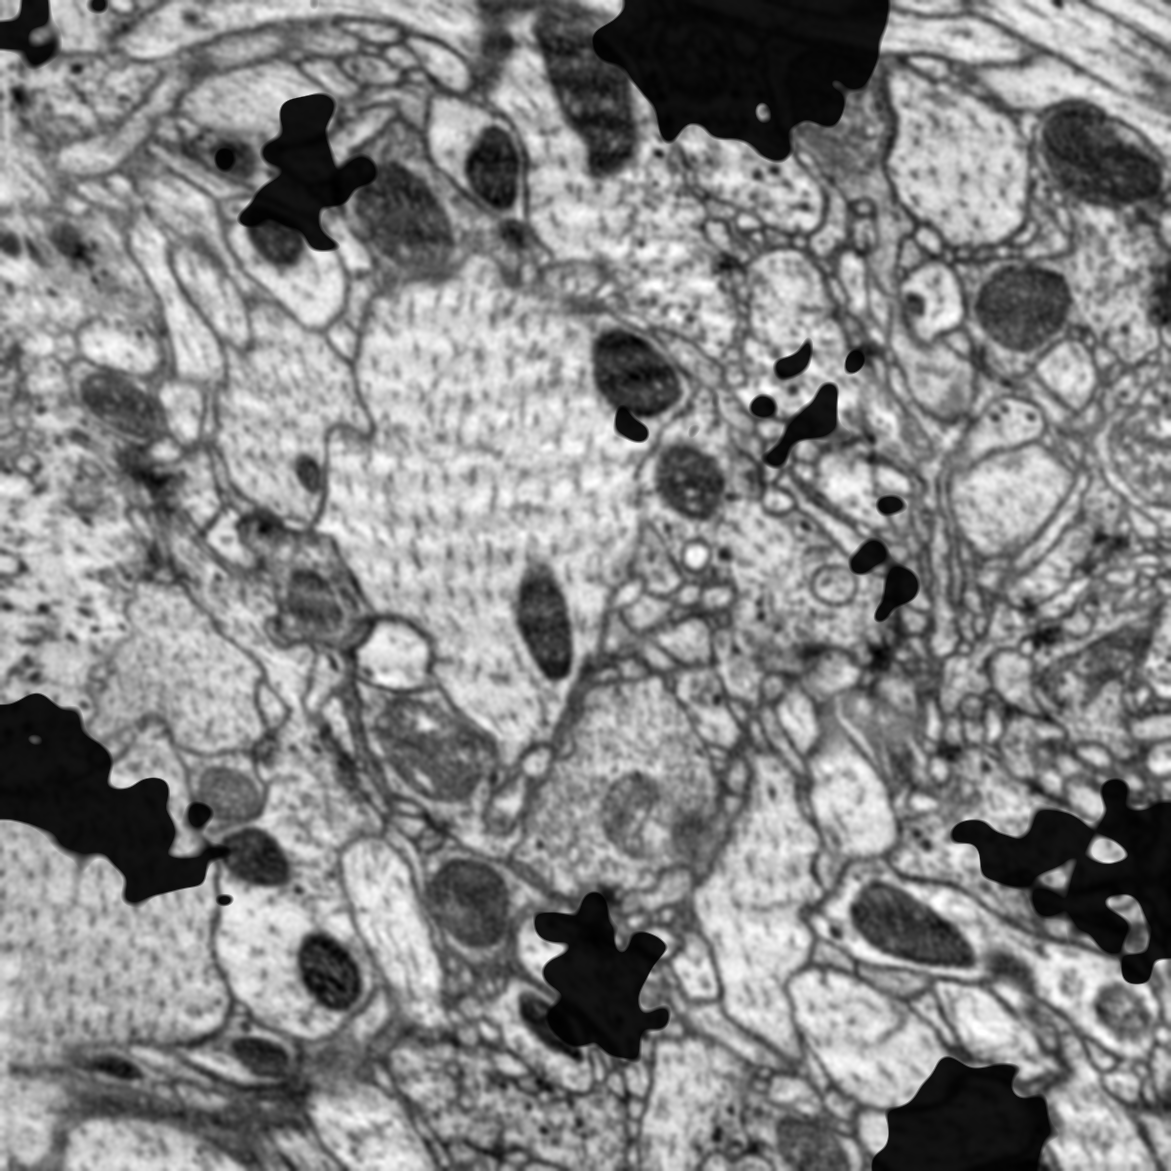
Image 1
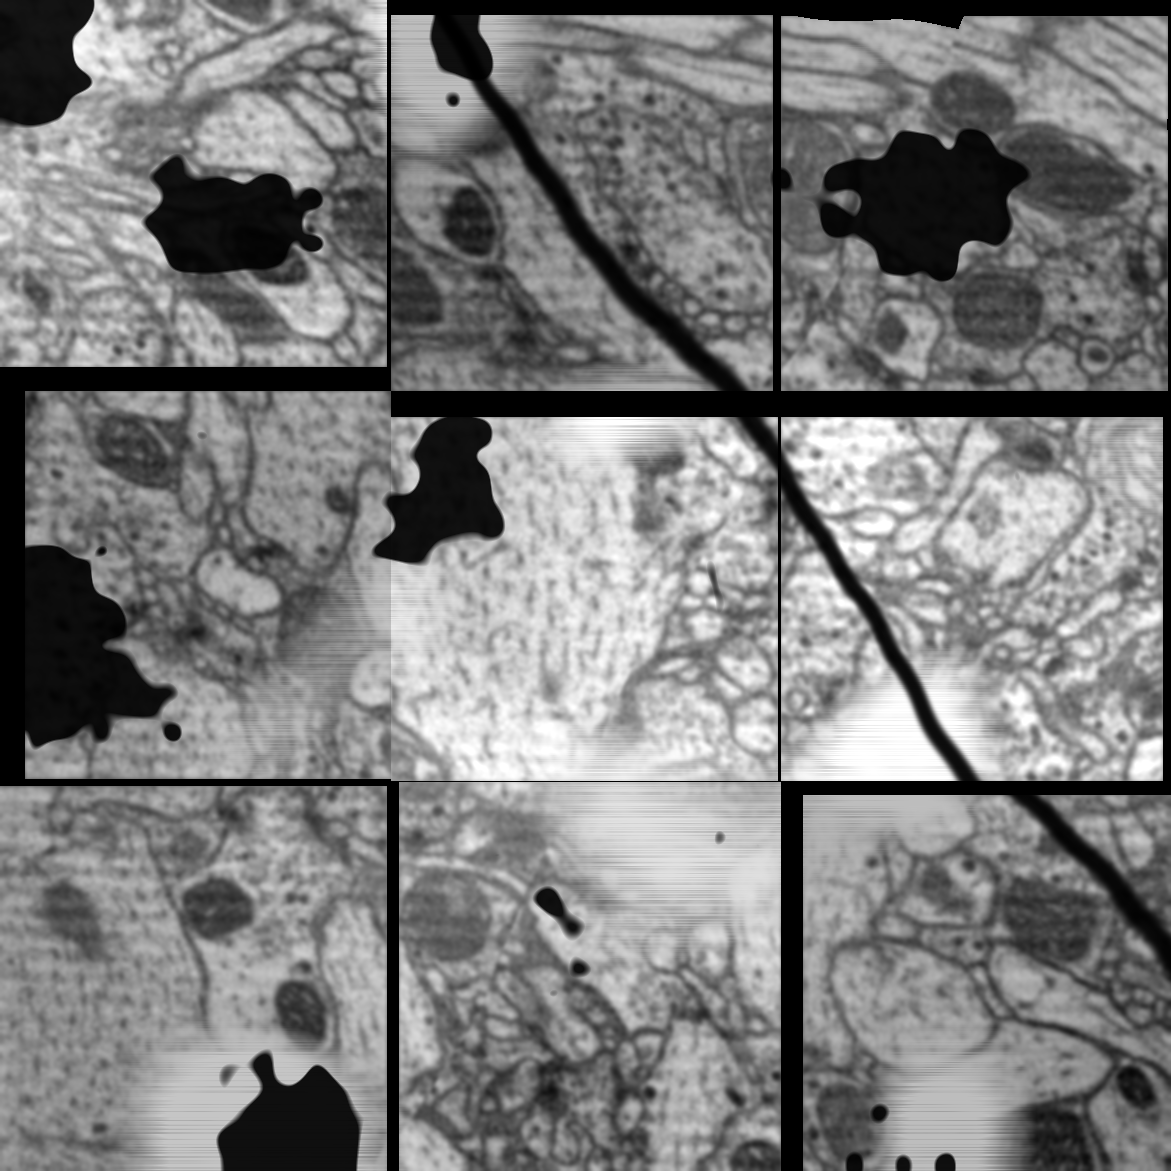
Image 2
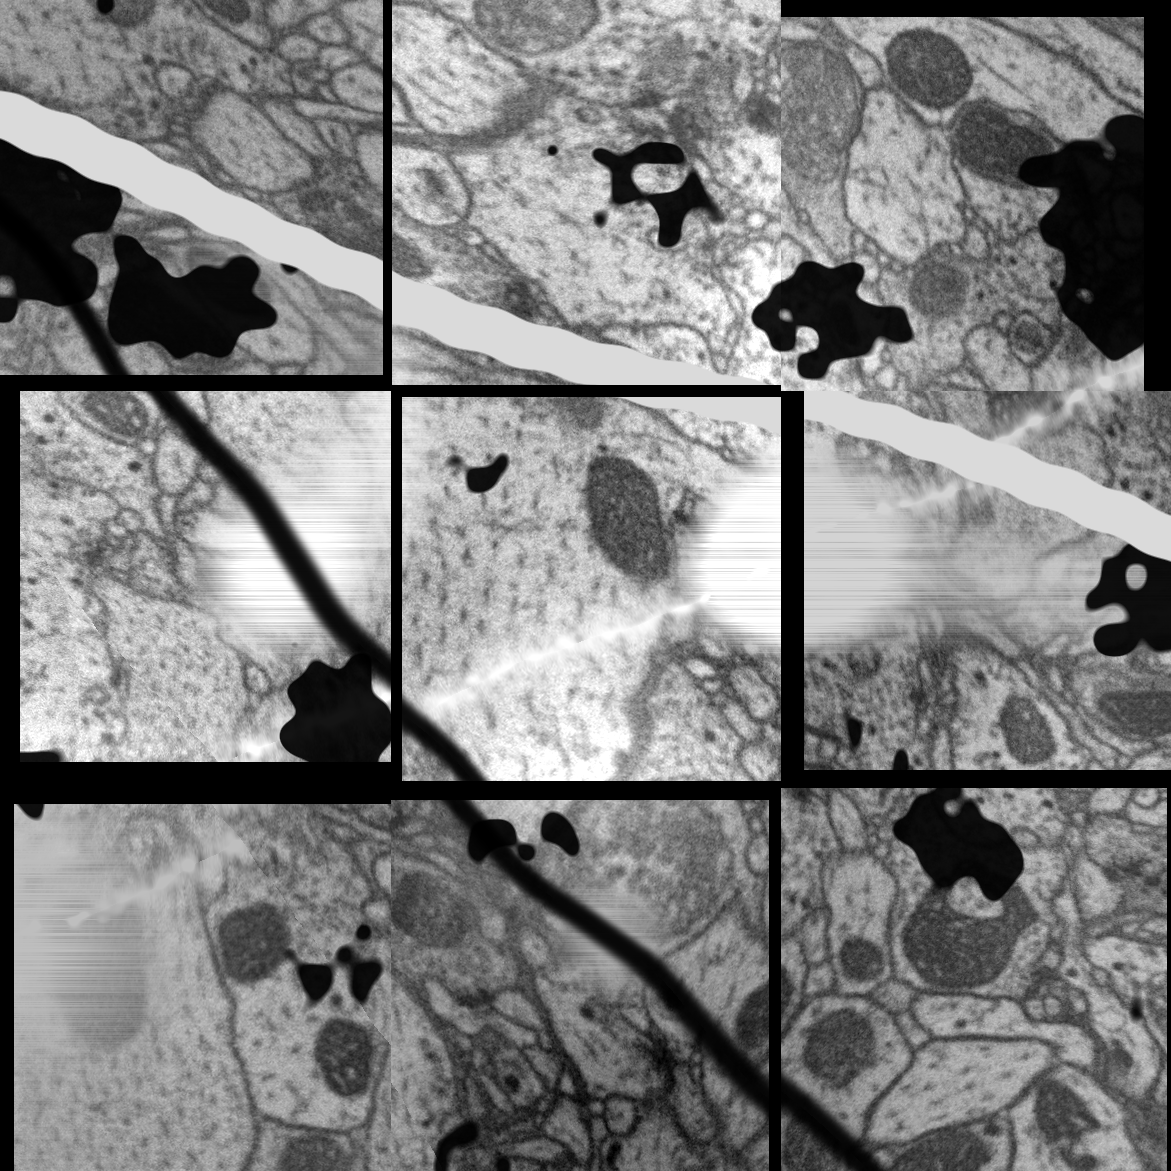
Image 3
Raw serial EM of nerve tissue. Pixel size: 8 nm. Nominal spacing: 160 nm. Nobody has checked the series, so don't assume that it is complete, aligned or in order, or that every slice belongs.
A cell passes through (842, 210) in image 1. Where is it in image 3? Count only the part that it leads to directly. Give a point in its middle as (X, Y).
(787, 262)

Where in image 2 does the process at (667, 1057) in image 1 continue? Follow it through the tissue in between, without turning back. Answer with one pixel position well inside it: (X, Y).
(698, 1085)

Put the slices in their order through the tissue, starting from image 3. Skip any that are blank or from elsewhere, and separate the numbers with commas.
3, 2, 1

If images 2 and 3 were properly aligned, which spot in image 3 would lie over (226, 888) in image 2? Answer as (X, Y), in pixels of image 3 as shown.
(268, 907)

